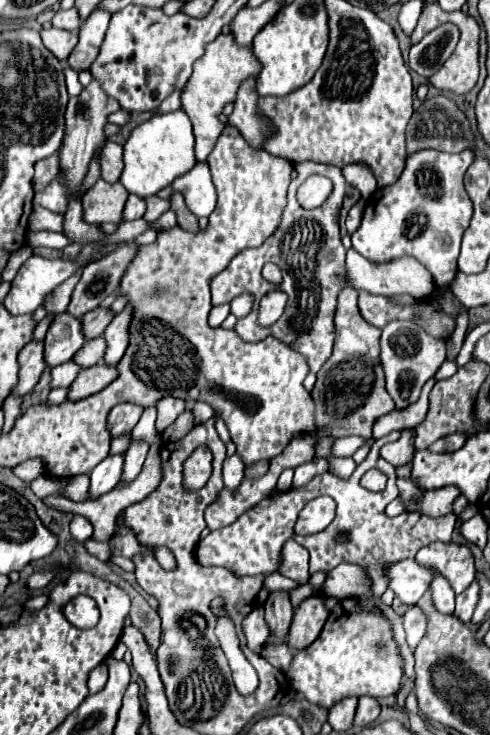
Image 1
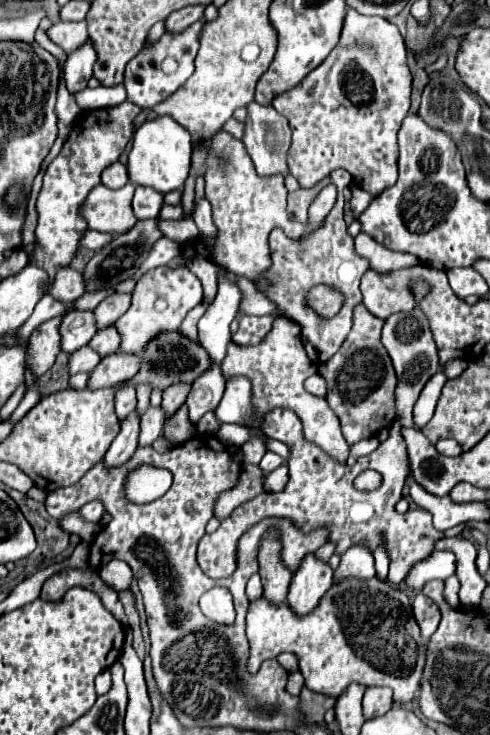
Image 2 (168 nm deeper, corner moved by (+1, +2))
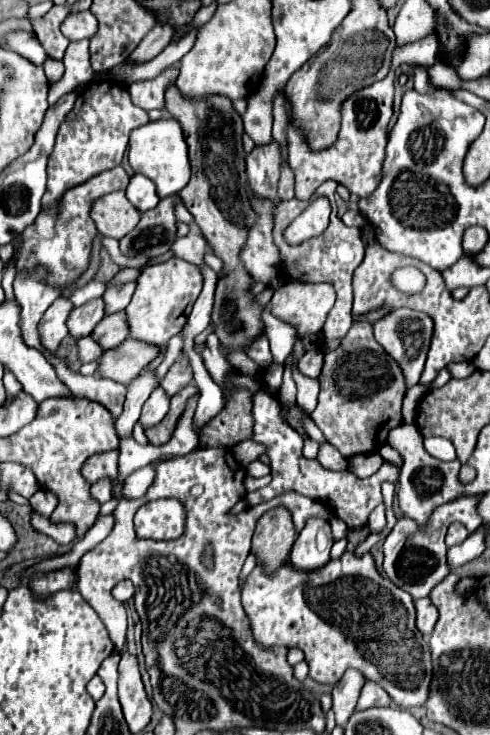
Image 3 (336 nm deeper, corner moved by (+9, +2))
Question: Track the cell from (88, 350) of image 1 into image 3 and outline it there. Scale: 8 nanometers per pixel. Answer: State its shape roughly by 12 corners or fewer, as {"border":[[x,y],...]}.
{"border":[[125,311],[103,317],[91,337],[103,349],[127,339]]}

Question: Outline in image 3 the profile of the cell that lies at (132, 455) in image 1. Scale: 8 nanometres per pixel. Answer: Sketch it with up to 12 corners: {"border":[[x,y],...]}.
{"border":[[157,387],[143,405],[139,423],[155,427],[169,411],[169,397]]}

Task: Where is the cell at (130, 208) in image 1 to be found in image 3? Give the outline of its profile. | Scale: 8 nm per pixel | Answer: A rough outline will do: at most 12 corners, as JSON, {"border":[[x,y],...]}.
{"border":[[133,175],[127,199],[141,213],[157,207],[155,183]]}

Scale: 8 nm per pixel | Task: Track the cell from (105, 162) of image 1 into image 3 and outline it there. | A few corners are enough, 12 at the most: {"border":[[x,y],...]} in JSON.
{"border":[[115,167],[69,189],[59,211],[23,231],[17,269],[47,267],[65,289],[87,269],[99,235],[91,203],[127,189]]}

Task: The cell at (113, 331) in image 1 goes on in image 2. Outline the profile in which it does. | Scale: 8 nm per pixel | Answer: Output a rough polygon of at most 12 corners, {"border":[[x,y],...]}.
{"border":[[155,267],[115,327],[123,353],[177,331],[203,301],[187,267]]}

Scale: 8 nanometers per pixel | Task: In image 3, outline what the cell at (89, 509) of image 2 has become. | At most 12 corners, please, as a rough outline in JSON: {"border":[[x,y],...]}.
{"border":[[111,483],[91,485],[91,497],[99,505],[111,499]]}

